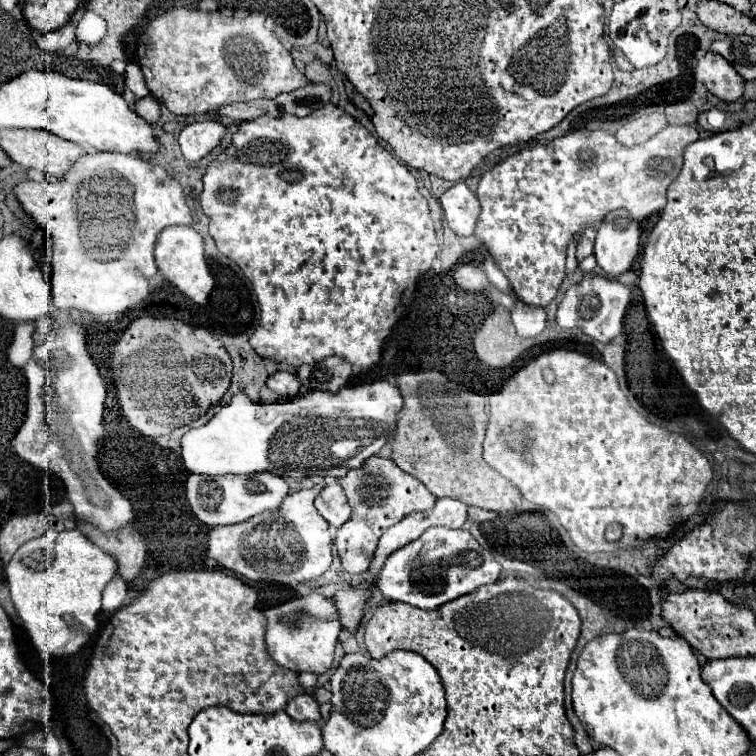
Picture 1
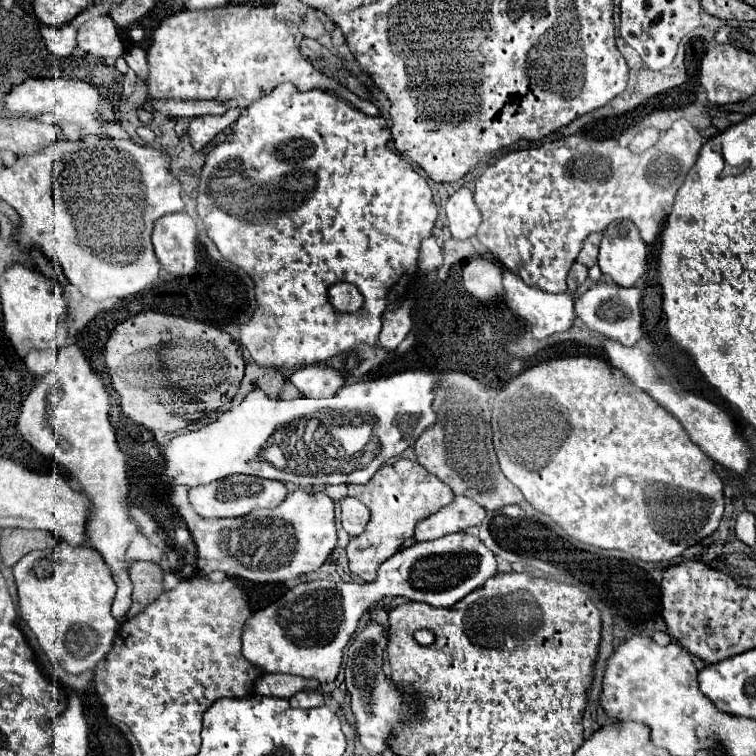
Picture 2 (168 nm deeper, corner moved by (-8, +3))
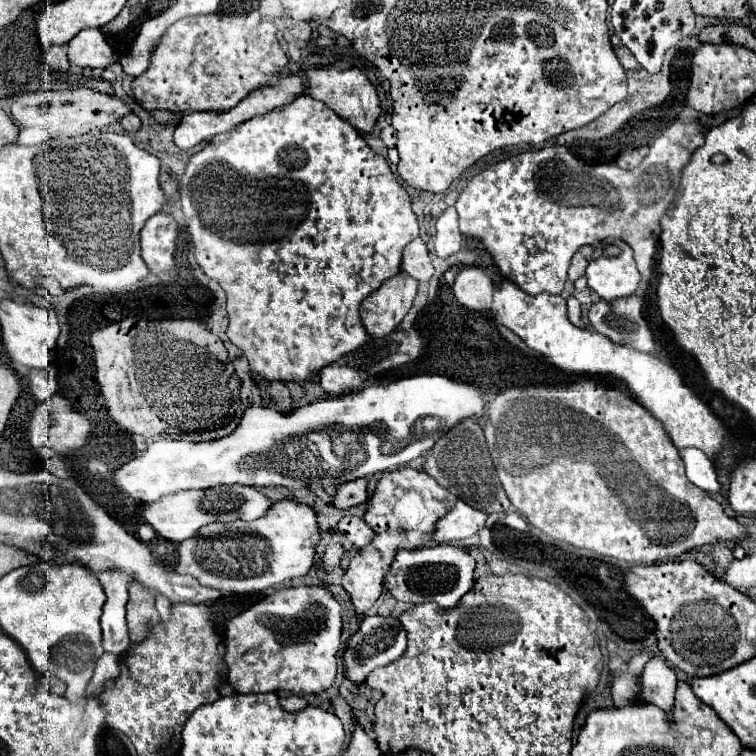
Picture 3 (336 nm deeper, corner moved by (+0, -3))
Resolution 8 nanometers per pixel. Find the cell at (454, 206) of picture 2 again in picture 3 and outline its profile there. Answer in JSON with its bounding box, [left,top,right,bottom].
[434,207,462,257]

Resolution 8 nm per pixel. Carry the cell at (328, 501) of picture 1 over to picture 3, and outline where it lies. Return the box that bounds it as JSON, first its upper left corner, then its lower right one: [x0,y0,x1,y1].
[336,515,374,547]

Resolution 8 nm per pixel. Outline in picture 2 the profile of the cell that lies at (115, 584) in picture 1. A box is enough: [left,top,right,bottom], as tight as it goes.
[18,343,164,623]

